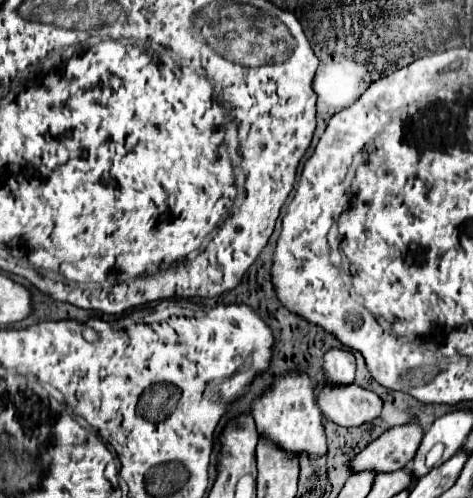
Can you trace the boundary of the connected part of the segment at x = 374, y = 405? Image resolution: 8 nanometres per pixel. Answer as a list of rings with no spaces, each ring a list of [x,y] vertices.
[[[323,373],[317,377],[317,403],[325,417],[341,427],[355,427],[375,419],[383,405],[373,391],[367,391],[355,383],[331,383]]]

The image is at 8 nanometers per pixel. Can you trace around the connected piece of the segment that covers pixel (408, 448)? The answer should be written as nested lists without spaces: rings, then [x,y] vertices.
[[[417,421],[387,429],[379,439],[369,443],[357,457],[351,459],[353,471],[373,469],[377,473],[395,471],[405,467],[423,439],[423,427]]]

